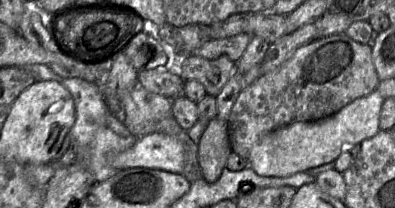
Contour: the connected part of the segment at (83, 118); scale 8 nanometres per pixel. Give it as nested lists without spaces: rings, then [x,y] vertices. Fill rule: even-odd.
[[[32,64],[26,68],[39,81],[58,81],[72,95],[75,107],[75,123],[70,130],[71,143],[77,153],[77,161],[82,162],[91,172],[95,182],[104,181],[117,171],[112,167],[113,157],[136,142],[124,123],[110,112],[99,86],[81,78],[62,78],[47,64]]]

